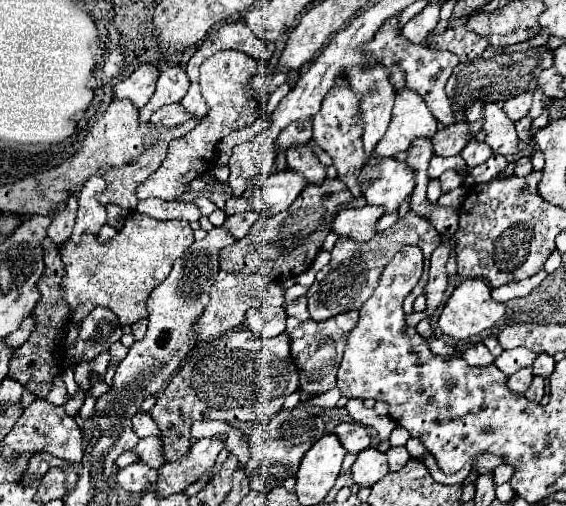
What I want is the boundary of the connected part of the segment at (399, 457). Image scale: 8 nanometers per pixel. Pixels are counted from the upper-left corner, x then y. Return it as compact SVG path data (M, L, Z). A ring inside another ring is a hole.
M402 445L402 447L390 447L388 453L386 453L386 457L388 457L388 467L390 467L390 471L400 471L400 469L408 463L410 453L408 453L406 447Z

